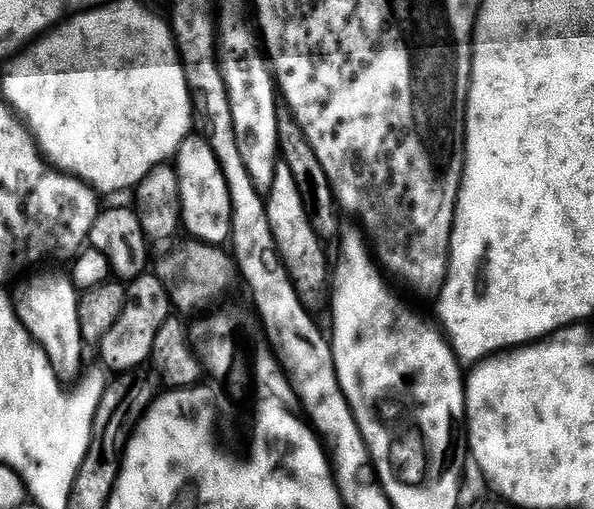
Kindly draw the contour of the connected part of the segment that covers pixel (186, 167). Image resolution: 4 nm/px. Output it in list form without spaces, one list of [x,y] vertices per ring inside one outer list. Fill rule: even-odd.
[[[191,136],[183,140],[176,155],[176,169],[180,180],[180,200],[182,201],[182,226],[191,239],[207,242],[210,246],[222,246],[230,242],[232,228],[232,200],[228,196],[228,184],[224,172],[201,136]]]

